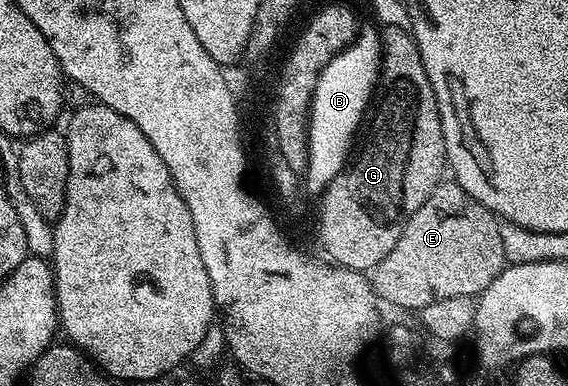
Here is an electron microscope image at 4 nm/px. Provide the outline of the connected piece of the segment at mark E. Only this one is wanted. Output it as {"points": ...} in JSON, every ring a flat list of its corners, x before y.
{"points":[[452,180,442,181,441,185,419,204,419,212,415,212,407,220,399,240,395,240,395,248,379,260,379,264,371,271,373,292,382,303,390,302,393,306,402,306,405,310,418,312,425,305,448,297,480,296,505,269,505,253,503,252,502,223,496,214,483,208,463,188]]}

